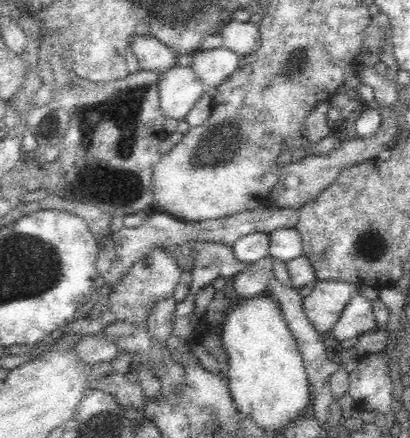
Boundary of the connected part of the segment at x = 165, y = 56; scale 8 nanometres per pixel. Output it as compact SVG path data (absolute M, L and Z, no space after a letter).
M137 36L133 42L133 54L137 56L141 70L151 70L157 74L169 72L173 66L177 66L179 58L177 50L153 36Z

